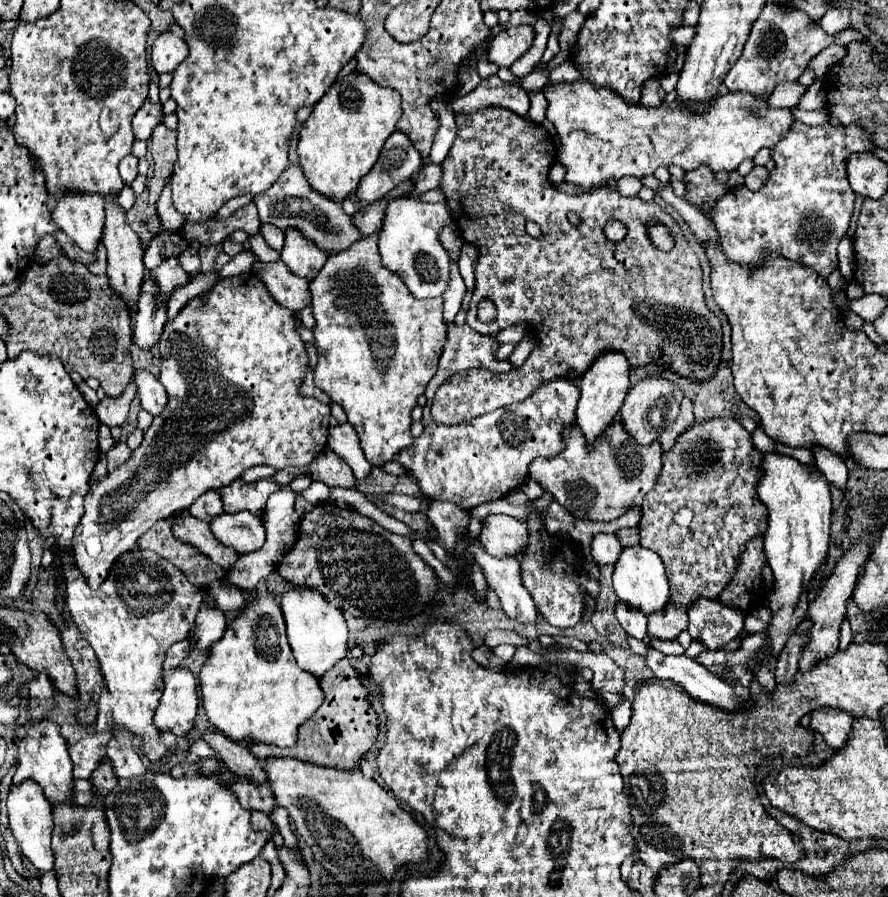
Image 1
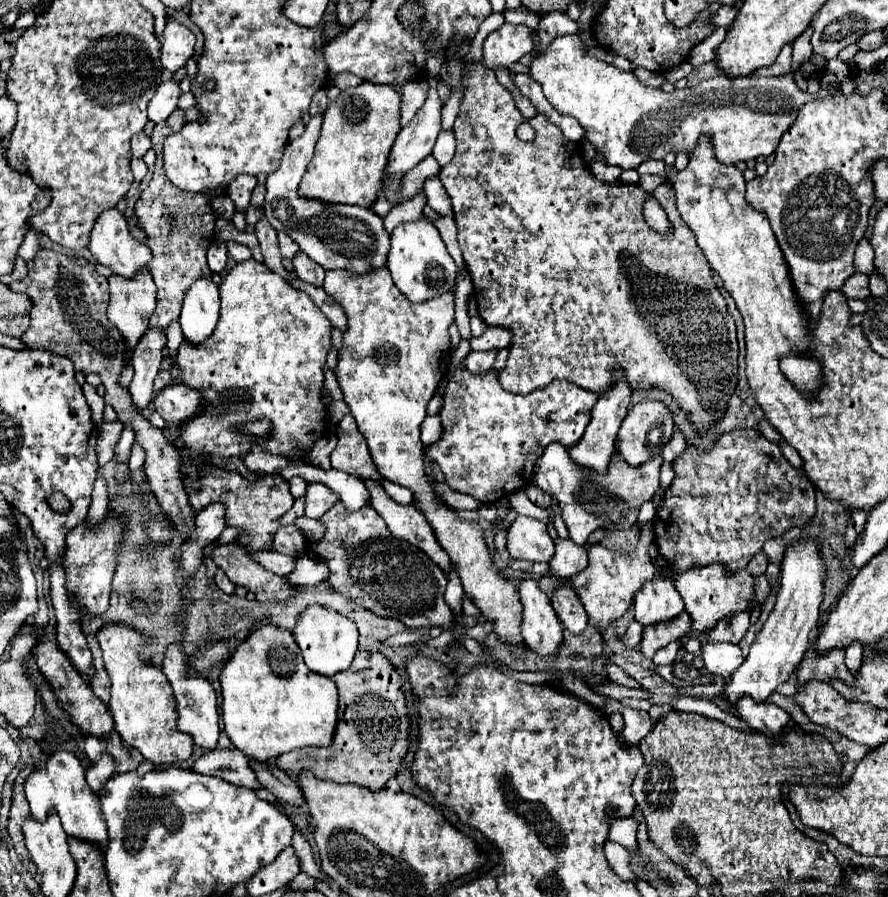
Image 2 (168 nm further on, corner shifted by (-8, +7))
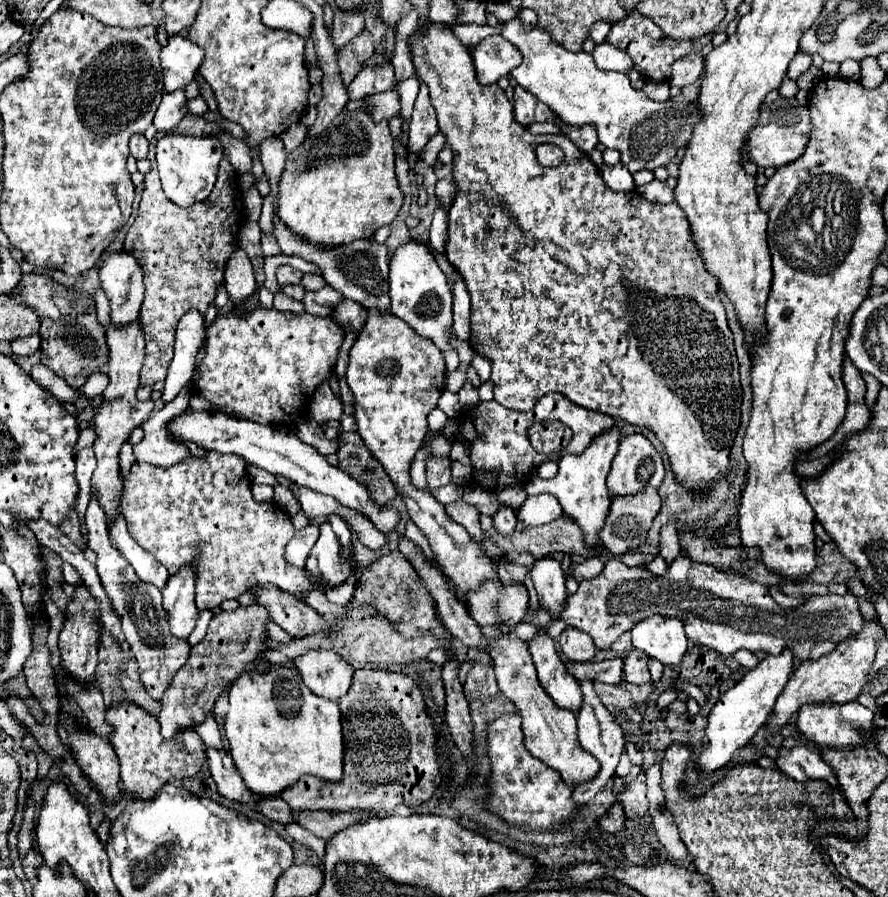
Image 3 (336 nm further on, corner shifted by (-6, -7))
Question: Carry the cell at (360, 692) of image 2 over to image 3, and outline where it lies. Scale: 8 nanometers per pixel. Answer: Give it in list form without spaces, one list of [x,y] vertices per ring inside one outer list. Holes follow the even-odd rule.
[[[355,670],[349,692],[339,700],[343,740],[345,740],[345,766],[343,780],[325,782],[315,776],[301,776],[293,786],[281,792],[281,798],[291,810],[367,810],[387,812],[399,804],[419,806],[429,800],[441,782],[439,762],[435,754],[433,722],[425,712],[425,702],[419,686],[401,672],[387,670]]]

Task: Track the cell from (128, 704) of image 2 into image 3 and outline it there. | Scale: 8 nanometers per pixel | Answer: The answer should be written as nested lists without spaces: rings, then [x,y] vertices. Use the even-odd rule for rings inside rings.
[[[113,702],[105,714],[107,724],[113,726],[109,742],[113,742],[115,754],[121,764],[123,788],[135,798],[153,798],[155,792],[169,780],[183,780],[195,776],[205,764],[205,746],[193,728],[185,728],[167,740],[159,734],[157,716],[145,712],[133,702]]]

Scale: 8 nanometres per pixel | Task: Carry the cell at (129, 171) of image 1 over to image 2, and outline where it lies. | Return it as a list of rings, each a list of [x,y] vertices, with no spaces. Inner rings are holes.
[[[141,132],[141,134],[135,134],[135,138],[131,138],[131,152],[133,152],[133,156],[141,158],[149,148],[151,148],[151,140],[149,140],[147,134]]]

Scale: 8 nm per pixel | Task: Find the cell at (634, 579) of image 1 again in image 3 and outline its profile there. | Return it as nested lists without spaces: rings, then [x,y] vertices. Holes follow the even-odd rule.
[[[653,614],[641,622],[637,622],[631,630],[633,646],[643,650],[651,658],[677,666],[687,650],[687,636],[683,630],[683,622],[677,618]]]

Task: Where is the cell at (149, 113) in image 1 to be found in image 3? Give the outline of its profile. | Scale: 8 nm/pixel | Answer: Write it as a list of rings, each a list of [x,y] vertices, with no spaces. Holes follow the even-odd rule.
[[[177,90],[177,92],[167,92],[163,94],[163,100],[155,112],[155,118],[153,118],[153,126],[157,128],[157,132],[171,132],[179,120],[187,114],[187,98],[185,98],[185,92],[183,90]]]

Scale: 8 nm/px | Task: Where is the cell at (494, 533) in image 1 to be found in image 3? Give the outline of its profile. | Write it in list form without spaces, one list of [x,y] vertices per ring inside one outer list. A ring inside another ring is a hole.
[[[541,556],[531,566],[531,580],[539,596],[539,604],[545,606],[551,614],[559,614],[563,610],[565,598],[569,596],[565,590],[565,574],[561,562],[551,556]]]

